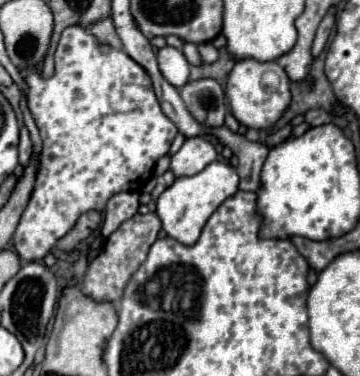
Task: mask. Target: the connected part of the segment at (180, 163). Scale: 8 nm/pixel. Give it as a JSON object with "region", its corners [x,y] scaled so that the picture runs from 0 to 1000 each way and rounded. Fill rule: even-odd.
{"region":[[[561,362],[517,367],[506,394],[478,415],[472,452],[489,473],[533,468],[561,457],[583,431],[600,426],[600,394]]]}

